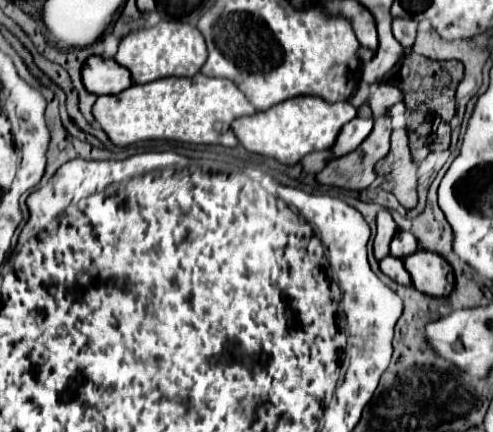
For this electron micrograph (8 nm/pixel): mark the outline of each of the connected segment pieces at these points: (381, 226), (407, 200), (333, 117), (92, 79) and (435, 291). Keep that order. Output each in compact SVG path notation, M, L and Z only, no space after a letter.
M380 211L376 223L378 223L378 233L374 239L374 257L376 257L376 261L382 261L388 255L390 241L394 237L394 233L398 231L398 227L388 211Z
M394 129L390 141L390 153L376 163L376 175L384 177L382 189L390 191L404 209L412 209L418 203L416 195L416 163L410 157L406 129Z
M308 95L308 97L292 97L266 111L258 111L250 117L240 117L232 123L232 131L246 151L272 157L284 165L294 165L312 151L330 149L342 125L354 117L356 109L348 101L330 105L324 99Z
M92 55L82 67L82 81L94 95L118 95L132 85L130 71L118 65L114 59L102 61Z
M418 249L414 255L404 259L404 267L412 277L412 285L424 295L448 297L454 289L452 267L440 255Z

